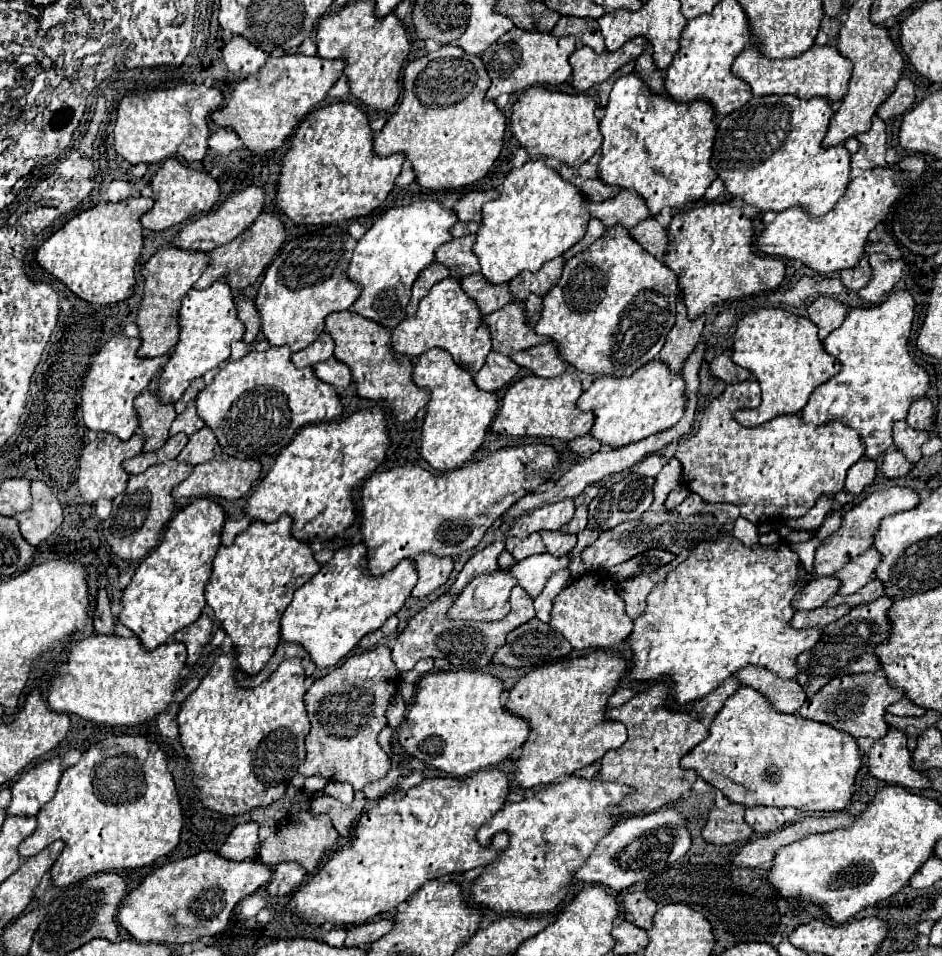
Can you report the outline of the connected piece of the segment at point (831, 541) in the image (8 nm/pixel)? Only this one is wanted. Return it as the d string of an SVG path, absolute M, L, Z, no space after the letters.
M885 488L881 492L873 492L871 496L867 496L861 504L857 504L855 508L851 508L849 512L845 512L841 526L829 534L819 548L815 550L815 560L813 560L813 572L805 574L805 582L811 582L819 576L831 576L835 570L841 570L841 566L845 566L851 558L857 558L857 554L863 554L867 548L871 548L873 542L873 534L879 526L879 522L889 516L889 514L897 514L901 510L909 510L919 502L919 496L915 490L911 488Z

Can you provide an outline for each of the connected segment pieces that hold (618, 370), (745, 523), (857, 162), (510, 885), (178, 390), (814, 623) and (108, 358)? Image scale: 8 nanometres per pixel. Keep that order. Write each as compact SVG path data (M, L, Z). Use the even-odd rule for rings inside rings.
M613 226L585 252L565 262L561 280L543 298L543 310L535 324L535 332L551 338L561 358L579 372L593 376L631 376L659 356L665 336L675 322L677 296L677 274L667 270L667 266L651 254L645 254L645 250L629 238L627 228Z
M745 518L735 520L735 528L733 528L731 534L733 534L739 542L743 542L745 546L757 544L757 538L759 538L757 526L755 526L755 524L749 524L749 520L745 520Z
M873 116L873 126L869 132L857 136L861 150L851 158L851 170L869 170L877 166L887 166L885 152L887 152L887 134L885 122Z
M565 776L557 784L539 790L535 796L505 804L481 830L477 830L477 842L489 846L489 838L499 832L509 834L509 846L487 864L481 876L473 882L469 896L475 904L491 908L495 912L511 912L523 916L553 914L557 904L567 896L573 870L589 858L601 836L605 836L617 816L617 802L631 792L625 784L603 782L601 778L583 780L577 776Z
M215 282L209 290L189 290L181 302L177 324L179 324L179 342L161 372L157 388L159 392L157 396L165 404L177 402L193 378L199 378L205 372L223 364L231 354L231 344L243 340L245 330L245 326L237 318L231 288L225 282Z
M821 606L817 610L809 610L809 612L795 612L795 616L791 618L791 626L797 630L803 628L823 628L835 620L839 620L843 614L847 614L851 608L847 606L835 606L835 608L827 608Z
M115 336L111 338L93 358L93 364L83 380L83 392L81 392L81 412L83 422L89 430L95 432L109 432L115 434L119 440L127 440L137 430L137 414L133 414L133 400L147 388L149 380L153 378L153 372L159 368L159 362L165 362L167 356L161 358L137 358L139 338L127 338L127 336Z

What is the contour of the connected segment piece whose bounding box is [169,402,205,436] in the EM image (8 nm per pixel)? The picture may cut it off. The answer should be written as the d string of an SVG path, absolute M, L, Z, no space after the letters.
M191 402L191 404L187 404L185 412L179 414L179 416L175 418L175 422L171 424L169 436L175 436L175 434L179 434L179 432L185 432L187 436L191 436L191 434L195 434L197 430L201 430L203 426L205 426L205 422L201 422L201 418L199 418L197 412L195 412L195 404Z

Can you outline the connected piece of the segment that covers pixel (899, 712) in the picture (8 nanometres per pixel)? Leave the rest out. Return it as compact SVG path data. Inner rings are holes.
M901 698L899 702L891 704L887 708L889 714L895 714L895 716L923 716L925 710L921 706L913 706L913 702L909 702L907 698Z

